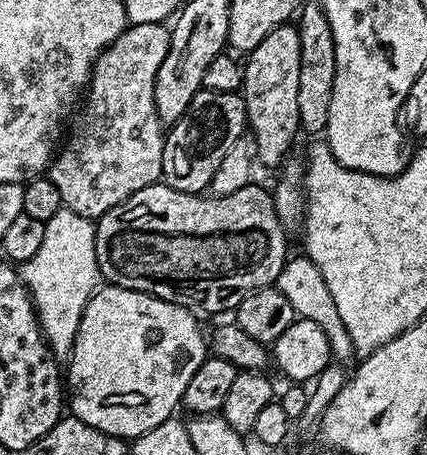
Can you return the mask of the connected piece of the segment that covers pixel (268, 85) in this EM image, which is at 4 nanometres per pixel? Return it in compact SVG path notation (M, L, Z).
M283 25L272 29L260 45L256 45L254 51L245 56L242 69L241 96L246 102L246 121L249 134L252 136L255 145L258 146L258 159L266 167L277 168L287 162L286 154L294 143L294 138L300 135L300 104L297 103L298 90L300 89L300 33L297 26Z

